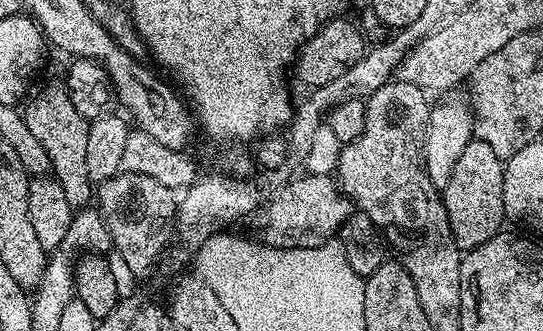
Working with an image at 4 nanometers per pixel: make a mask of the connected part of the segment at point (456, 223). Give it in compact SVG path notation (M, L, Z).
M478 138L471 139L461 158L457 158L457 166L453 166L453 174L442 188L441 195L445 210L449 214L453 238L459 243L460 249L481 246L481 242L489 242L489 238L496 236L504 227L504 167L501 157L493 154L493 146Z

